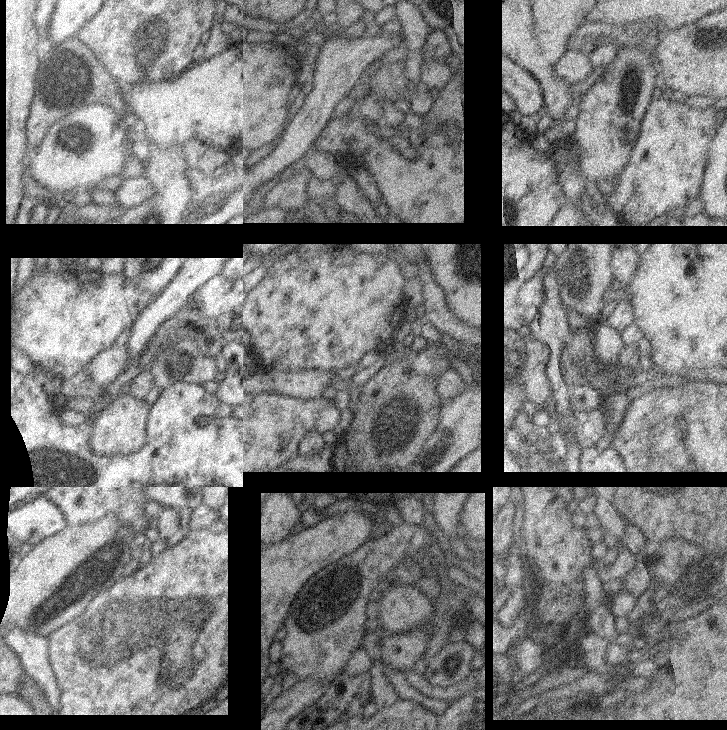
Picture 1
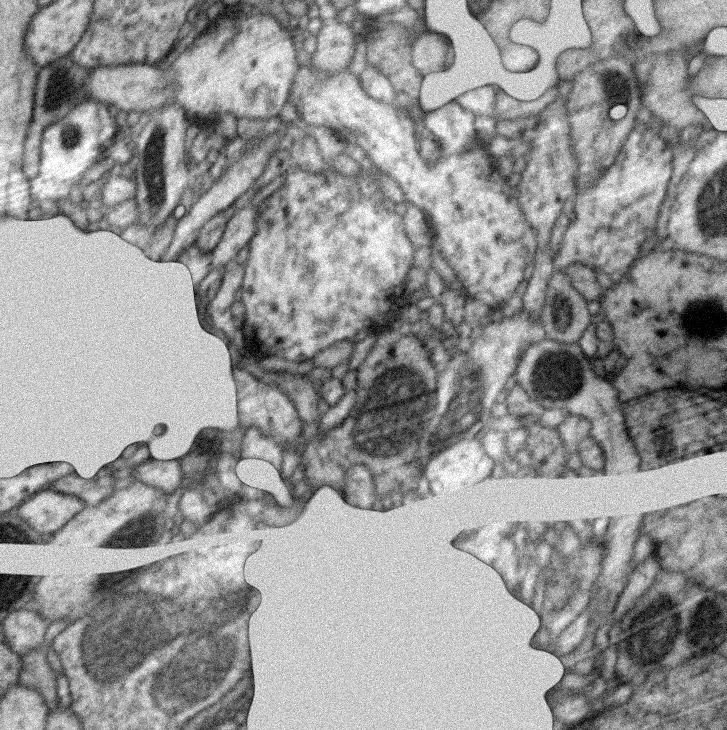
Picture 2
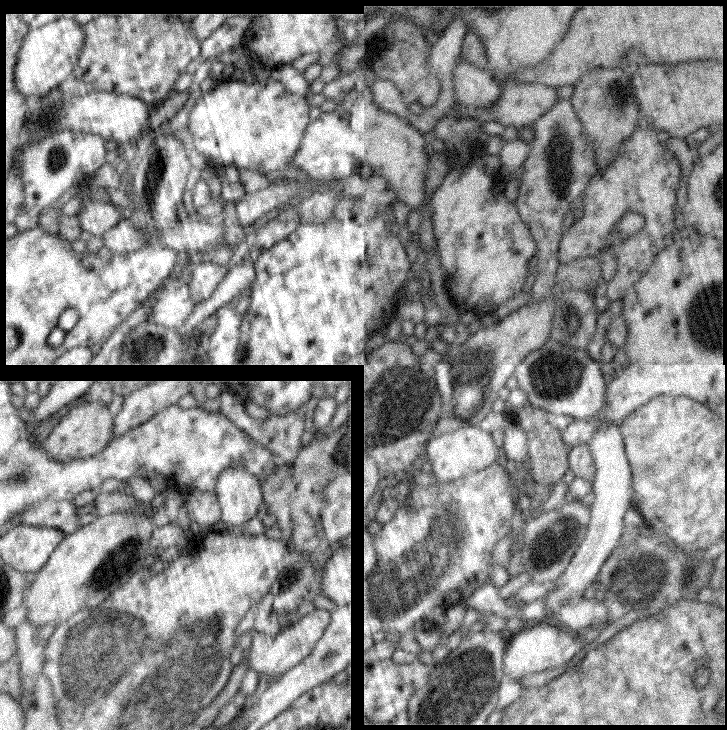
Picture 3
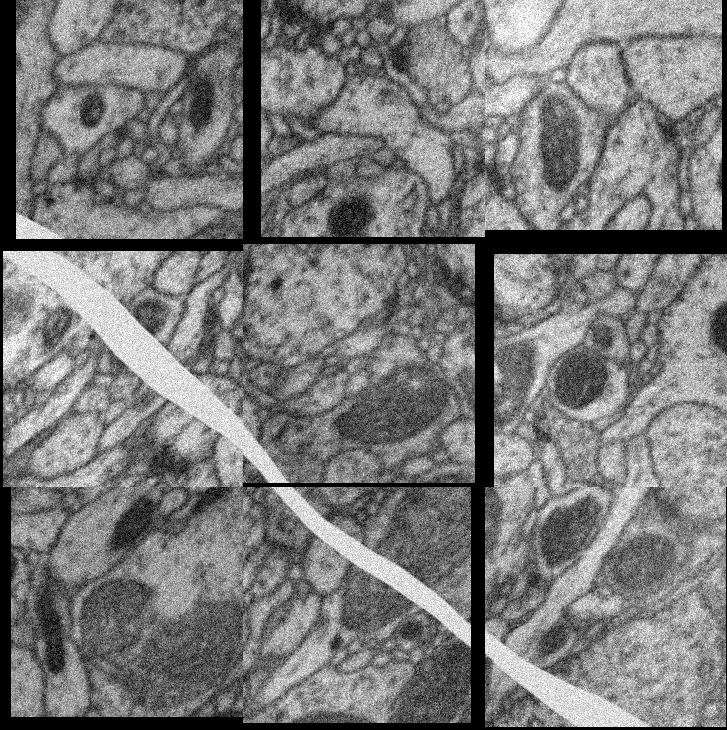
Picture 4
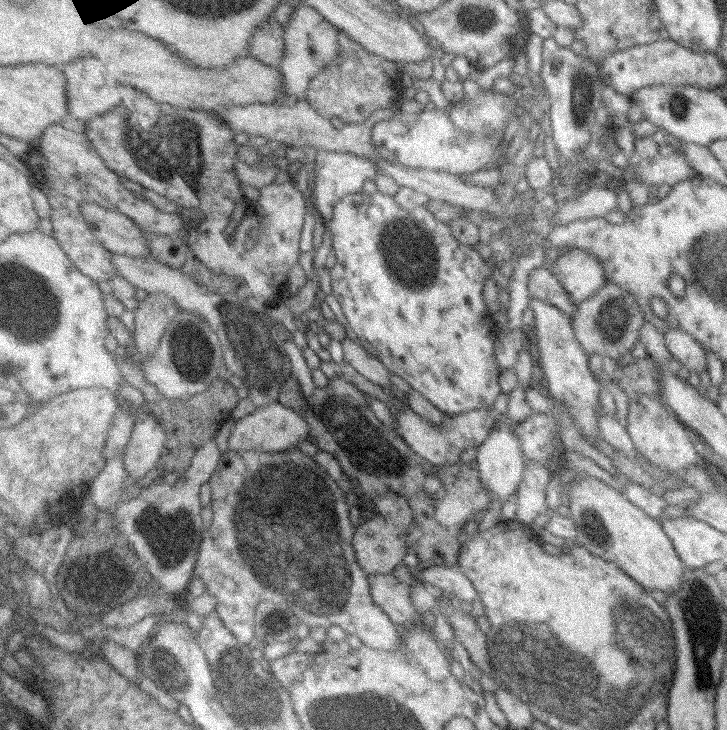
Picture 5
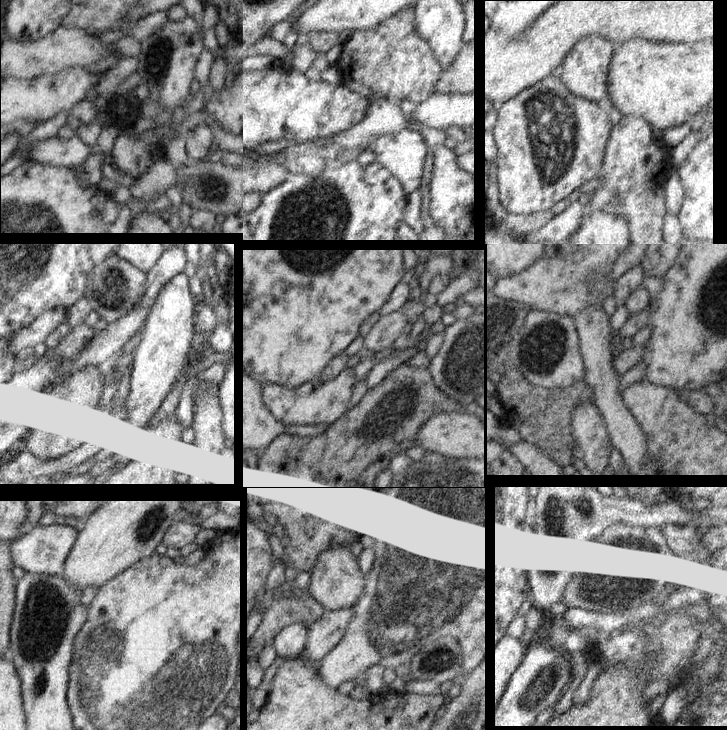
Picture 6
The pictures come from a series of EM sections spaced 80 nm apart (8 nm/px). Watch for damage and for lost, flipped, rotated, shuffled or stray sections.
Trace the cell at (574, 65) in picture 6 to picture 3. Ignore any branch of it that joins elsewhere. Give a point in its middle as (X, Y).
(604, 100)

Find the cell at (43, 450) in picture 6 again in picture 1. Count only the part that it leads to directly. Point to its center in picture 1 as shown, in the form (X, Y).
(121, 430)

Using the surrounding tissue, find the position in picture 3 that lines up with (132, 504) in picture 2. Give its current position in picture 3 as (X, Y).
(110, 539)

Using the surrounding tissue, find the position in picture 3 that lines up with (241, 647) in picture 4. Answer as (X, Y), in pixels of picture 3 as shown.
(223, 681)

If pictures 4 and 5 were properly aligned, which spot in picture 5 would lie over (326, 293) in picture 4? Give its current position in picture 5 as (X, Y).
(403, 328)

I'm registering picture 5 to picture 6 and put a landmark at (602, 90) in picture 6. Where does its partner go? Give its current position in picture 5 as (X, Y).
(82, 102)

